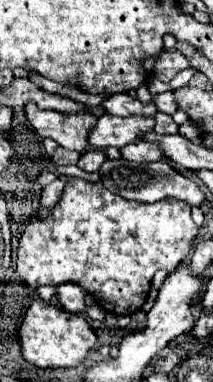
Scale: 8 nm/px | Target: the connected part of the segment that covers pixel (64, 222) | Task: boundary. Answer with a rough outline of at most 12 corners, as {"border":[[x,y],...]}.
{"border":[[69,177],[17,249],[29,287],[117,317],[187,259],[191,205]]}

